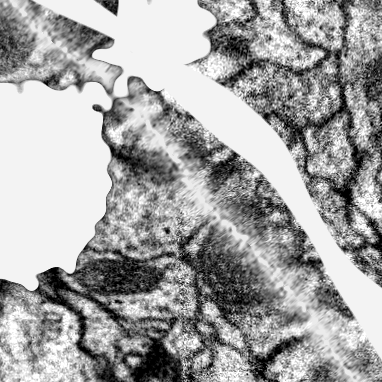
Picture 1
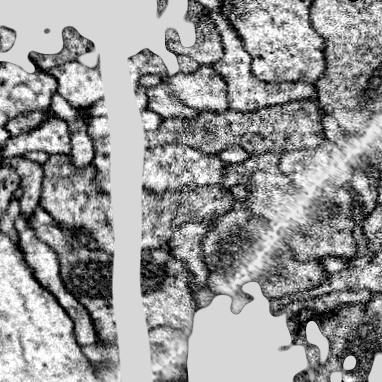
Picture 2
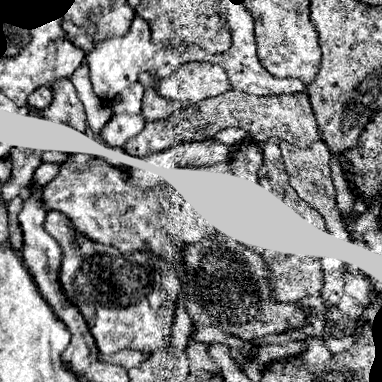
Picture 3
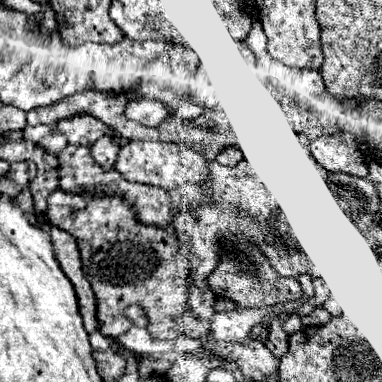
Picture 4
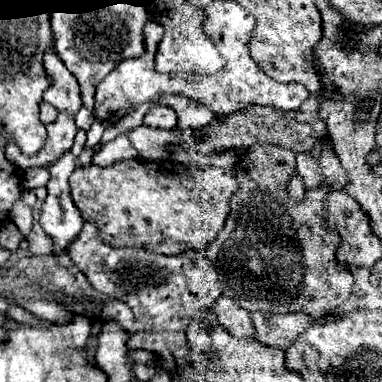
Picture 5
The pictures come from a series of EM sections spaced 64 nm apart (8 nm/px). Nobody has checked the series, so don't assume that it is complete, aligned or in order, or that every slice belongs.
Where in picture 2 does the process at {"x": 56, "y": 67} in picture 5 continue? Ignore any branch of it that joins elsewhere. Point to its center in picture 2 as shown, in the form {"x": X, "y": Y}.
{"x": 53, "y": 138}

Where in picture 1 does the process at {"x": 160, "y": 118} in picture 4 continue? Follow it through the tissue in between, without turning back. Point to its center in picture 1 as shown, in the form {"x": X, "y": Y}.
{"x": 122, "y": 132}

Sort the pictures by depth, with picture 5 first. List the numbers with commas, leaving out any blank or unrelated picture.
5, 1, 3, 2, 4

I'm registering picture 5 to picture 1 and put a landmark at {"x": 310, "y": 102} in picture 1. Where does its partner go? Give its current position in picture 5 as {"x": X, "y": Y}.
{"x": 297, "y": 134}

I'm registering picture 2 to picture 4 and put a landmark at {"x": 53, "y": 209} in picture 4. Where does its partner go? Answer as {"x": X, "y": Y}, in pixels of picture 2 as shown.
{"x": 36, "y": 225}

